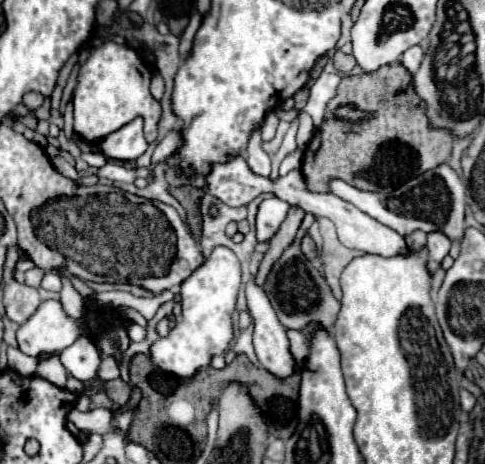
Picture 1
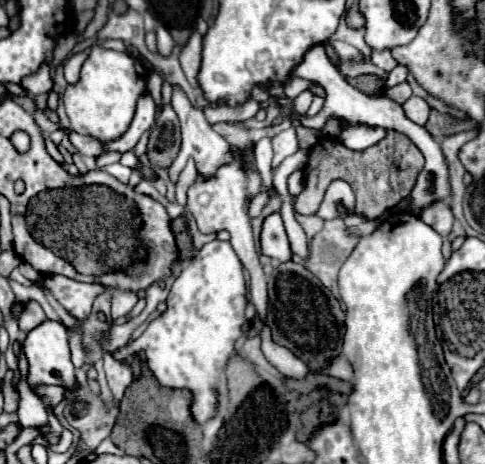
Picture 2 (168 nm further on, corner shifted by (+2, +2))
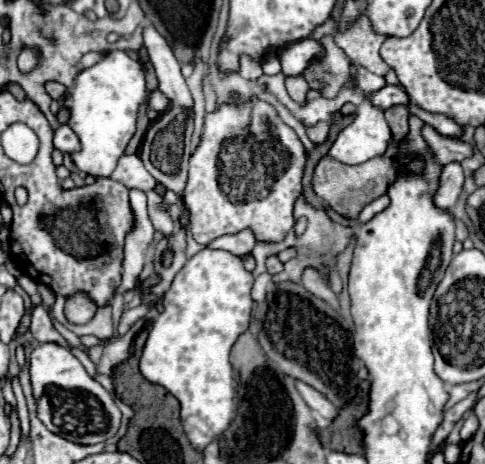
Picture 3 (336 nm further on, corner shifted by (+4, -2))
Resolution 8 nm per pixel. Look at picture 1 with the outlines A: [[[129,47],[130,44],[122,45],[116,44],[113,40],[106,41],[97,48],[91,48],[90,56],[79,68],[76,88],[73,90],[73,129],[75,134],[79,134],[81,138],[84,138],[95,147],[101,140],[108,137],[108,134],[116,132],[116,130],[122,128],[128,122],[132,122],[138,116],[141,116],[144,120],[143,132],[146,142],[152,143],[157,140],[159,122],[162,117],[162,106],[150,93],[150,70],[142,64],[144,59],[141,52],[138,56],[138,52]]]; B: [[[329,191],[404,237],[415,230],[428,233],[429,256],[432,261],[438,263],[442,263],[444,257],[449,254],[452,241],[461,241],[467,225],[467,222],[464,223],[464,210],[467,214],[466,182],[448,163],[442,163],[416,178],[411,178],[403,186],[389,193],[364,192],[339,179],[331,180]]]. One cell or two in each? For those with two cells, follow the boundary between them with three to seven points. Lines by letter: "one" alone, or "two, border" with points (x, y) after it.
A: one
B: two, border (428, 233), (432, 230), (442, 230), (452, 240)

